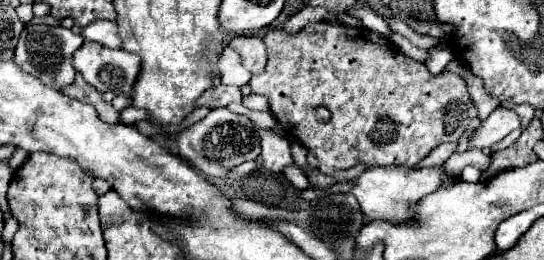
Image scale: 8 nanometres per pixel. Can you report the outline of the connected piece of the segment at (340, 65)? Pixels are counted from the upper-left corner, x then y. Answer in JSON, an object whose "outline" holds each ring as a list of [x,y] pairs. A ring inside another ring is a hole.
{"outline":[[[314,22],[294,36],[282,30],[270,30],[264,36],[264,44],[268,50],[266,72],[252,76],[250,88],[268,98],[282,132],[290,140],[302,142],[302,146],[318,158],[318,170],[326,176],[356,164],[414,168],[438,144],[458,142],[470,120],[478,114],[462,76],[454,72],[434,76],[422,62],[408,58],[396,50],[388,38],[366,28],[358,30],[344,24]],[[318,106],[326,106],[332,112],[326,124],[316,122],[314,110]]]}

